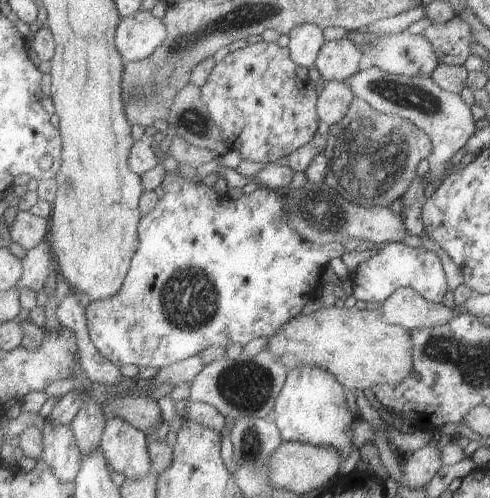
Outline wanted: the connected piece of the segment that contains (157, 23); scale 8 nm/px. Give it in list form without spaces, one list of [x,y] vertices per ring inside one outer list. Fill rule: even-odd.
[[[151,11],[138,12],[121,18],[117,27],[117,48],[124,63],[148,58],[166,38],[166,26]]]

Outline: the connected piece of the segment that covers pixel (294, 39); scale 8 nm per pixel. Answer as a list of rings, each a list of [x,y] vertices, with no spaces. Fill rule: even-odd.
[[[304,23],[292,28],[288,35],[290,58],[298,66],[312,68],[325,42],[323,29],[316,24]]]

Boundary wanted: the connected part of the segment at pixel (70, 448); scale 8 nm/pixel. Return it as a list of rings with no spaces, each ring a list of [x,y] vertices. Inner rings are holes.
[[[51,417],[41,421],[45,434],[45,459],[54,472],[66,480],[75,482],[81,470],[81,449],[77,445],[72,424],[54,424]]]

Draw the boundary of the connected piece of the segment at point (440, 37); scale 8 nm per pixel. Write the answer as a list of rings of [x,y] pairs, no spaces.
[[[458,14],[444,23],[432,23],[421,33],[438,56],[440,66],[463,65],[472,54],[472,28]]]

